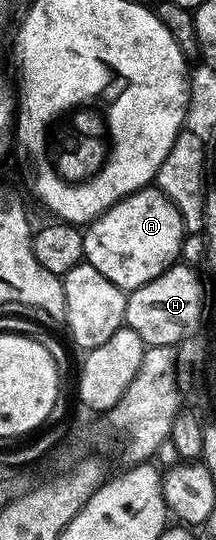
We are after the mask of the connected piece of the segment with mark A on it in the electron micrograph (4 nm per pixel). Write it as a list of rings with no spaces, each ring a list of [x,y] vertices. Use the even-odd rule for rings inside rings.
[[[155,186],[140,189],[118,203],[108,212],[93,220],[83,229],[84,260],[110,278],[114,286],[131,290],[154,282],[180,260],[180,247],[184,245],[185,231],[182,214],[166,198],[166,194]]]

